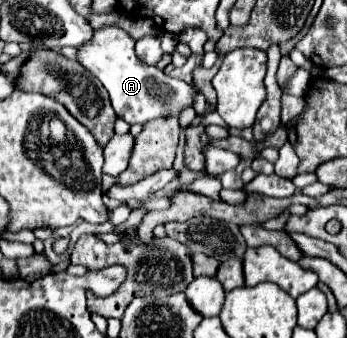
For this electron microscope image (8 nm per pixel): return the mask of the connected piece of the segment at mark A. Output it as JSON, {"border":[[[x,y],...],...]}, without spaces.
{"border":[[[103,26],[93,32],[91,40],[83,42],[77,48],[77,60],[81,62],[81,66],[87,68],[95,78],[99,78],[99,82],[107,88],[115,114],[123,118],[129,126],[133,126],[161,116],[179,116],[181,110],[193,106],[193,96],[197,88],[185,84],[183,80],[167,76],[157,66],[149,66],[137,60],[133,42],[135,40],[123,28]]]}

